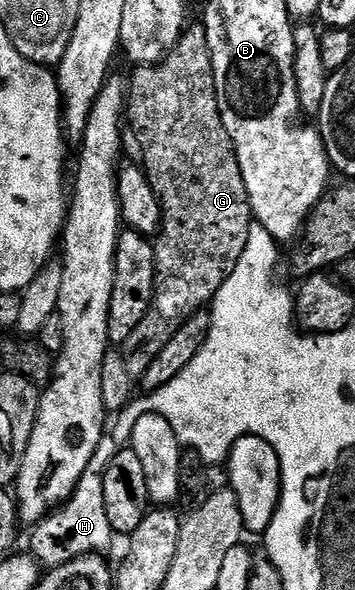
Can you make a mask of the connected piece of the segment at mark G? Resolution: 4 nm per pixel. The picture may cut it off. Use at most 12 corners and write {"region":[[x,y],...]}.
{"region":[[203,23],[128,80],[162,210],[143,378],[230,278],[254,217]]}

